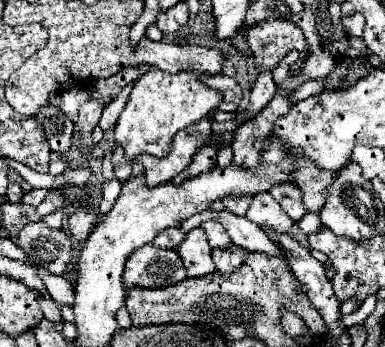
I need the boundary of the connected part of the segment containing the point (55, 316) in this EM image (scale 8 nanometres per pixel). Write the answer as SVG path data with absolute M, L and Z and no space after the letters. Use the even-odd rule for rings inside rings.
M38 296L38 304L40 304L40 308L42 308L42 312L44 312L44 318L46 318L48 322L56 322L56 320L60 320L60 318L62 318L60 308L56 306L56 302L52 302L52 300L48 300L48 298Z

